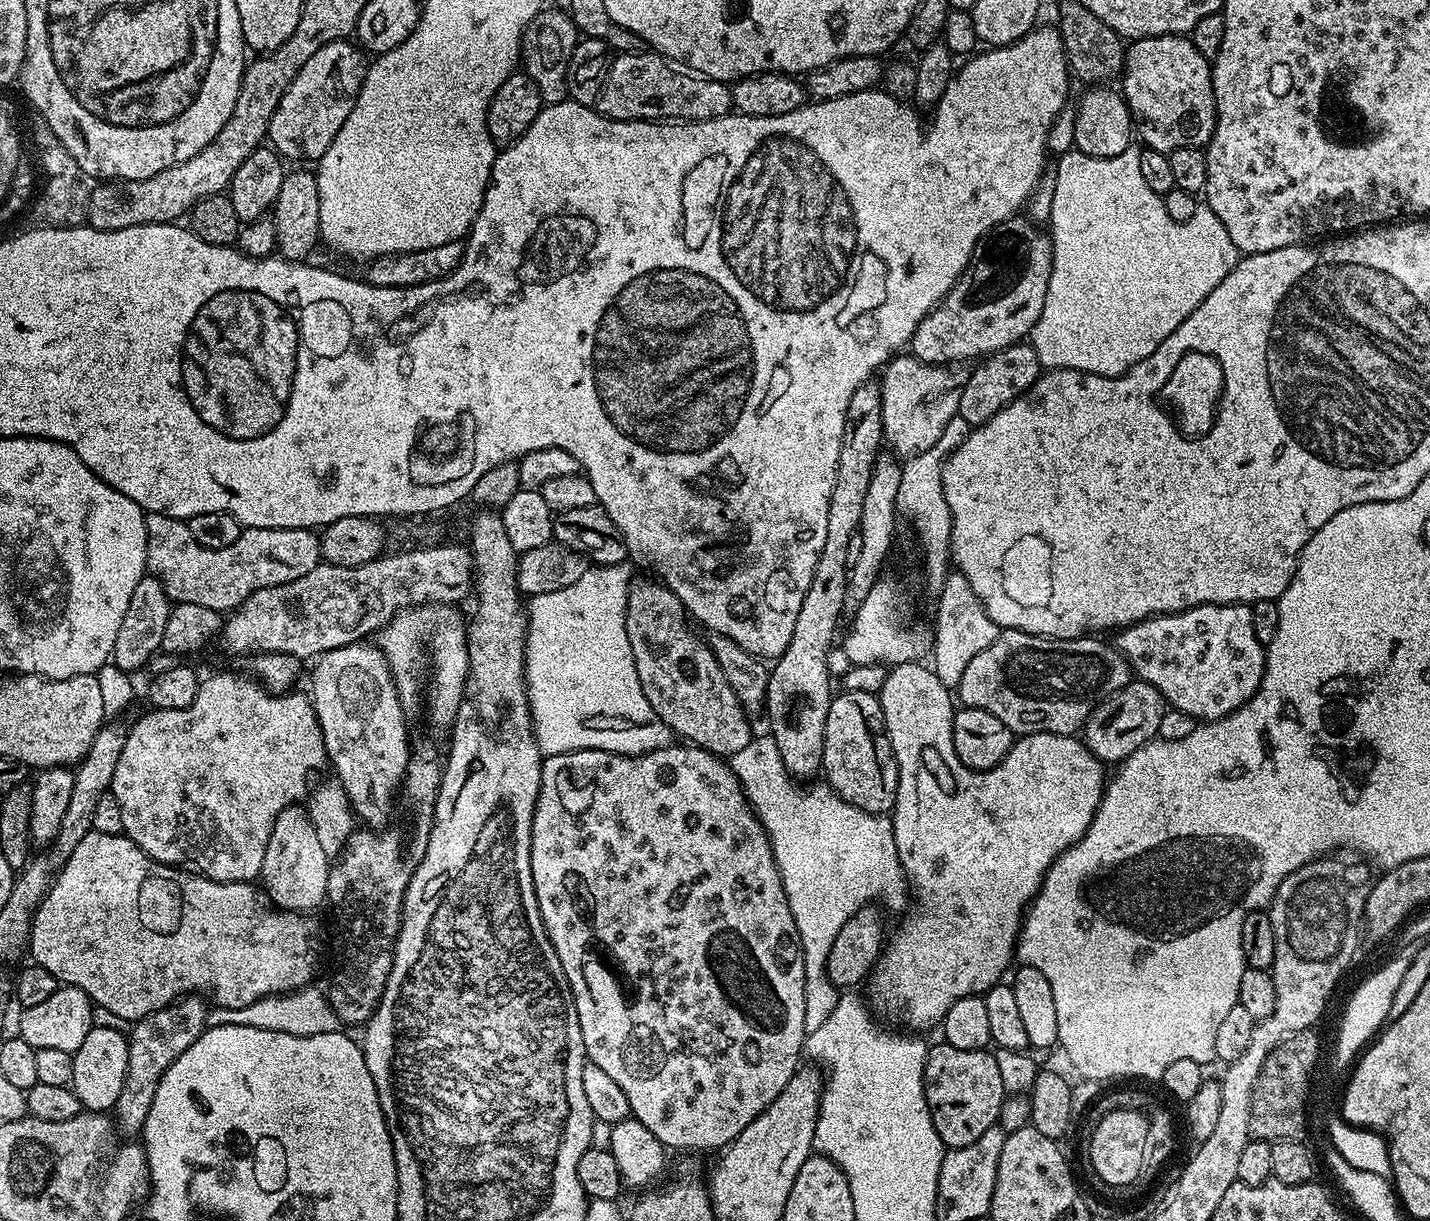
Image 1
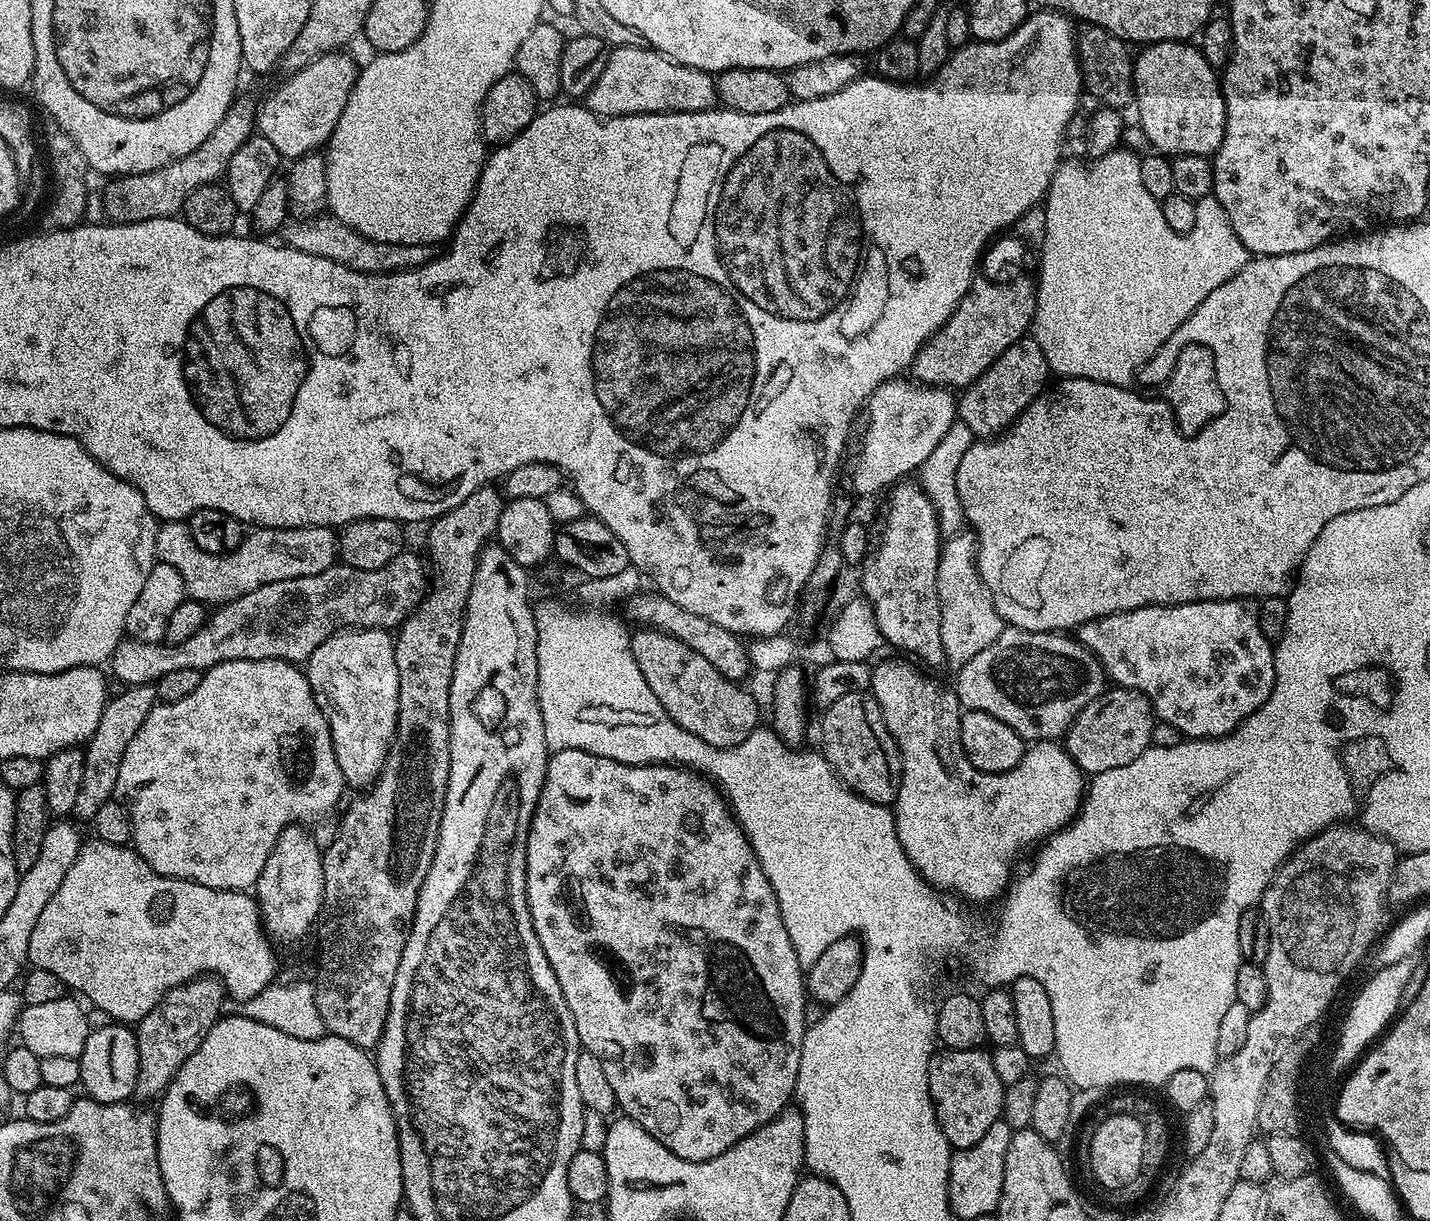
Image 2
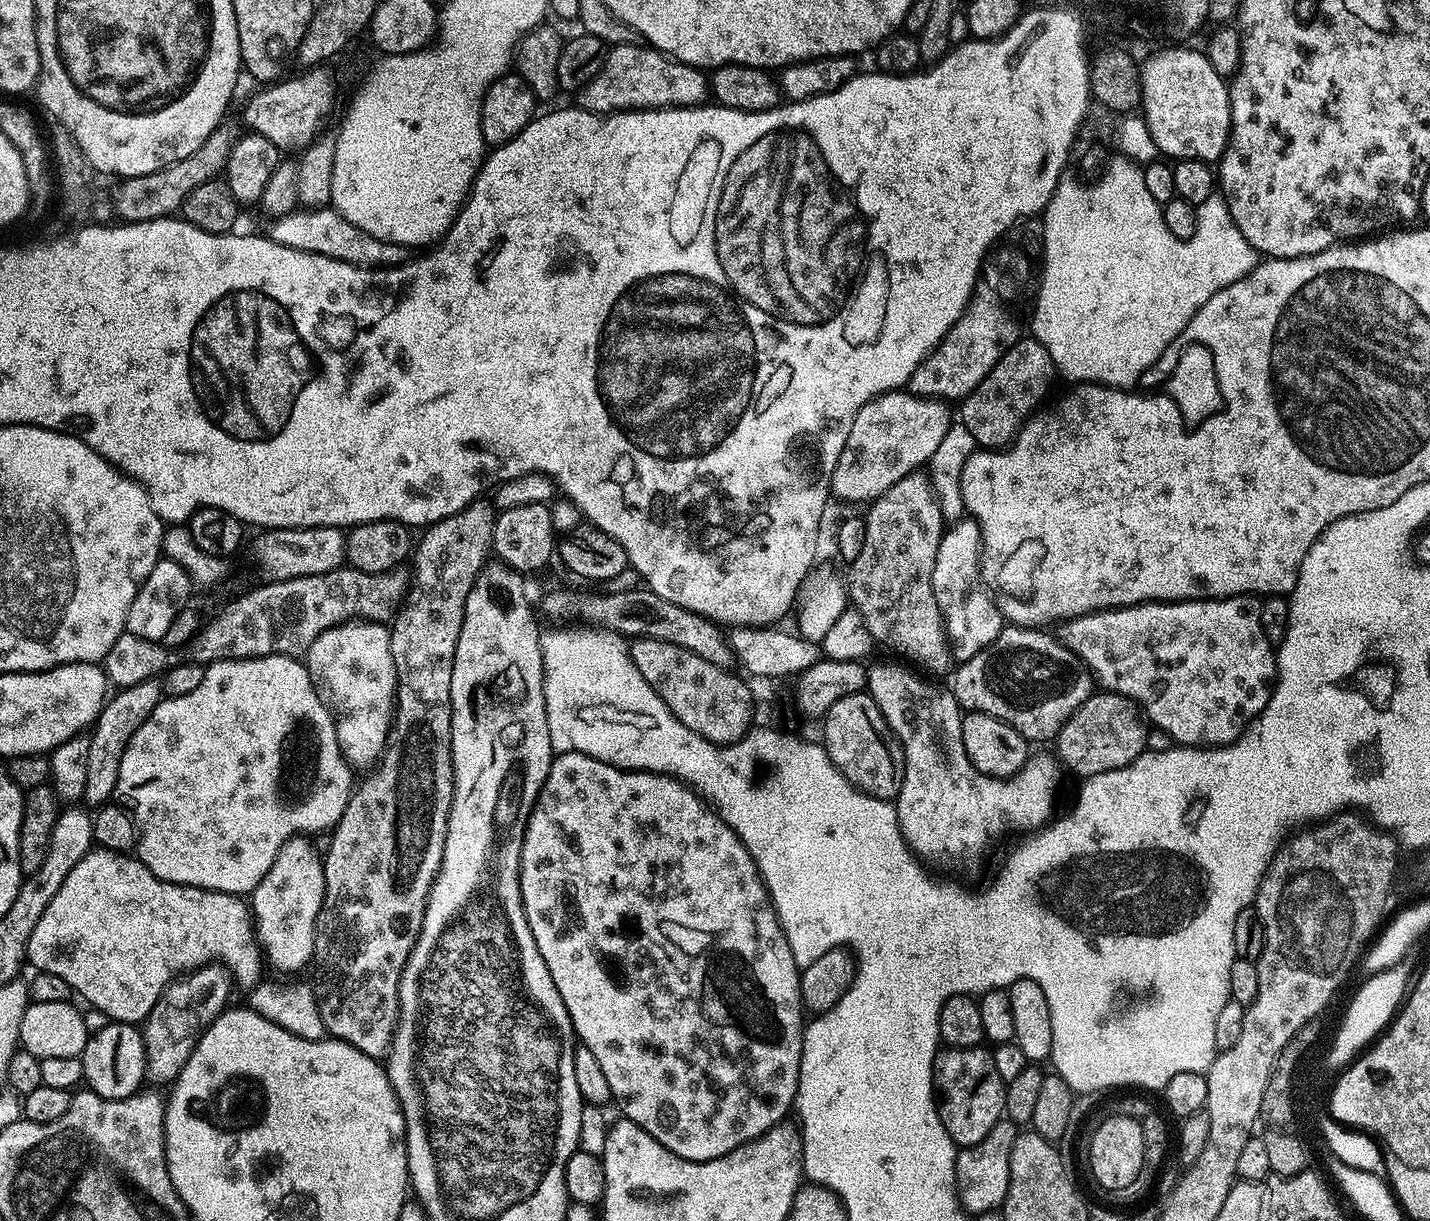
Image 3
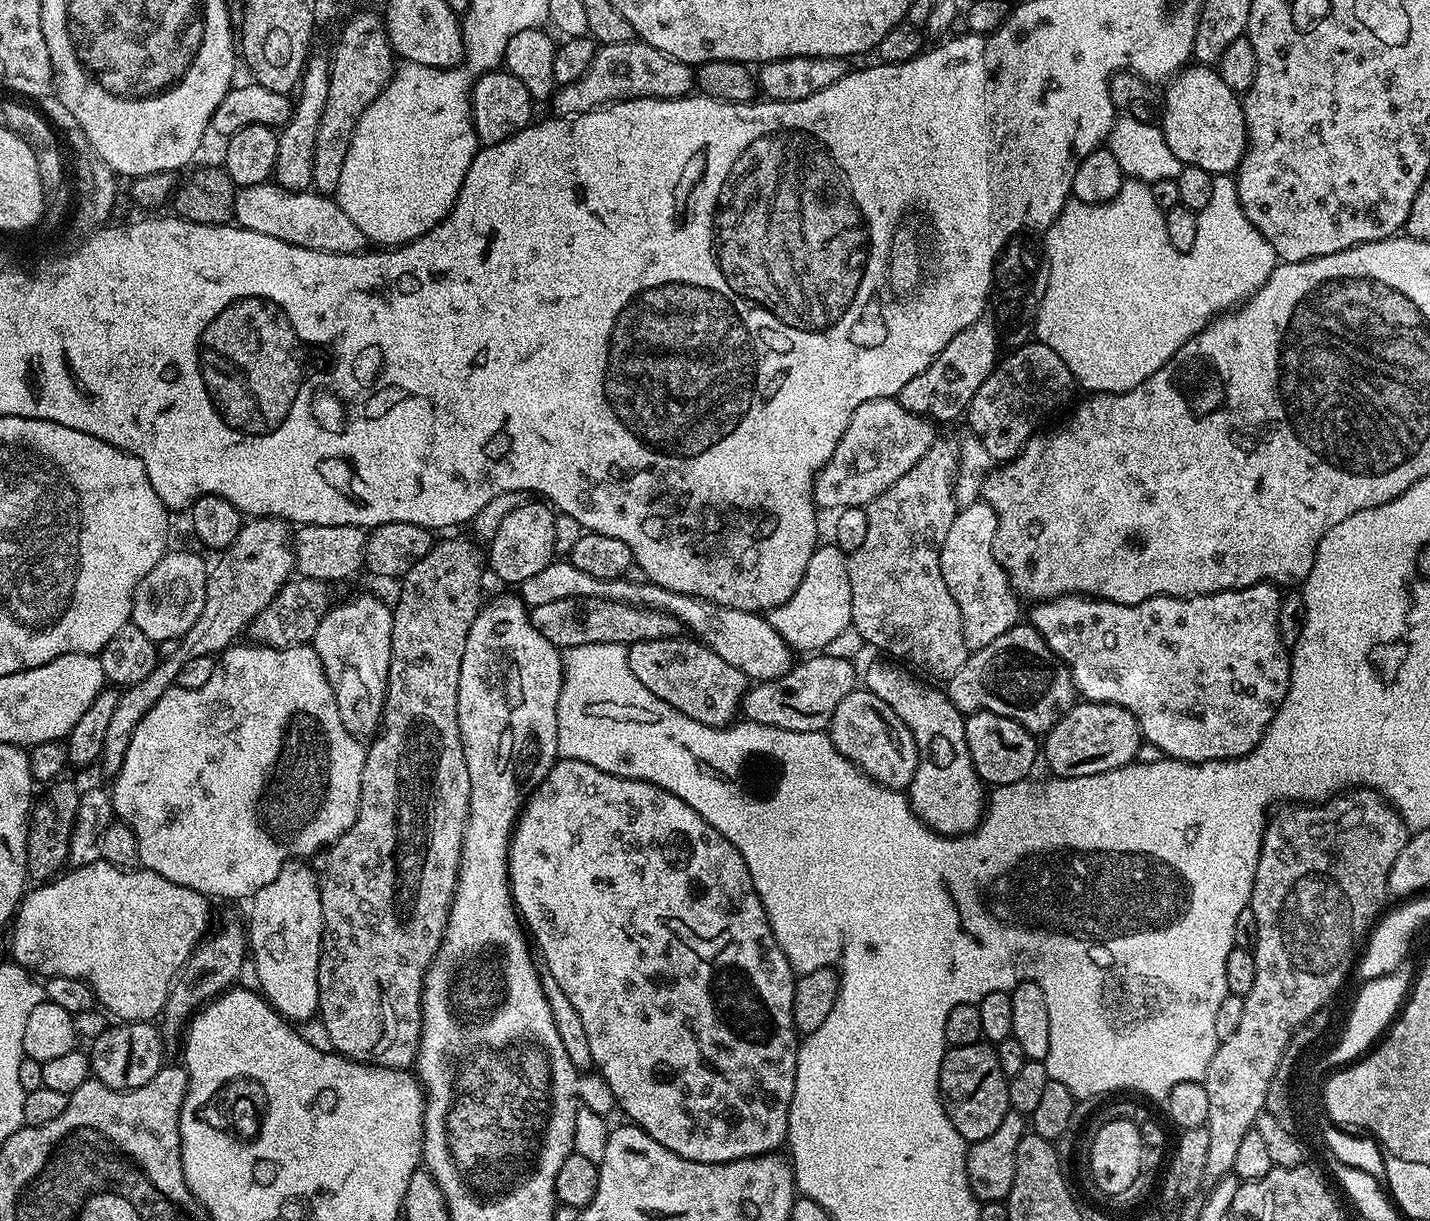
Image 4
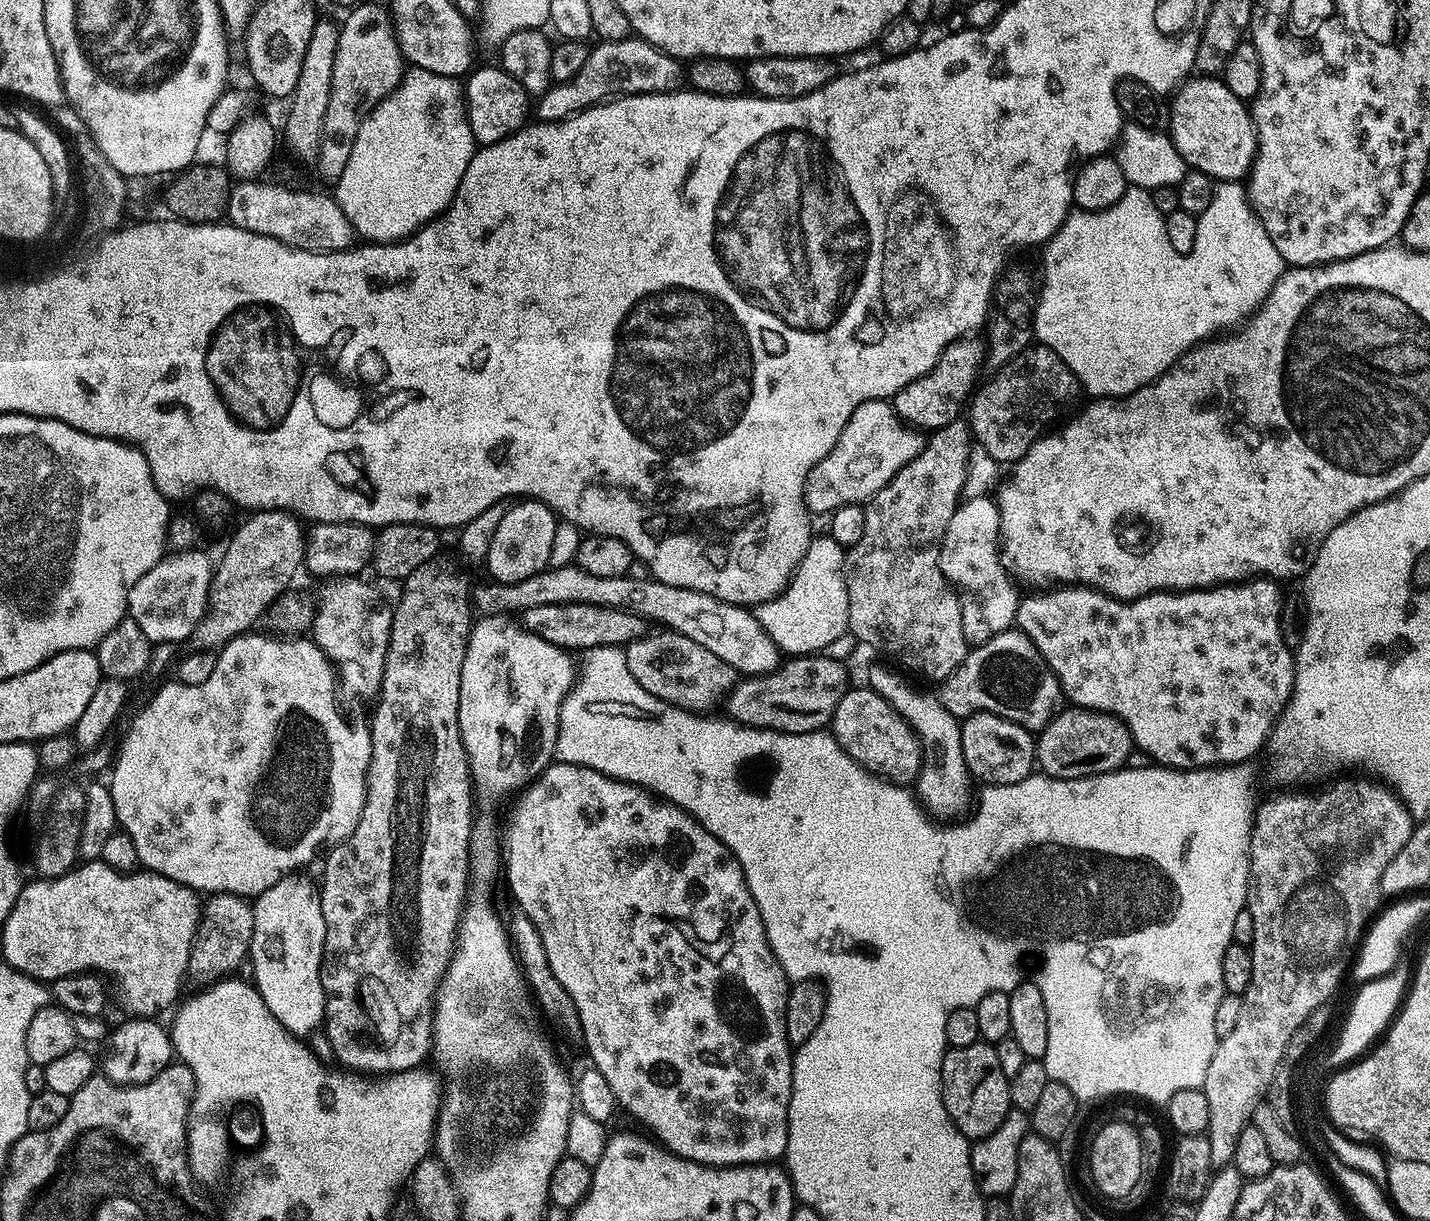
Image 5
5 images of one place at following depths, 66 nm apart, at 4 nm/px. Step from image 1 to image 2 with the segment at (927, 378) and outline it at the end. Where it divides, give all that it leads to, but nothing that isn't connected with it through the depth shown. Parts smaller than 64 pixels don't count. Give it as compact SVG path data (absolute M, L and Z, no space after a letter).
M893 378L872 391L866 401L868 421L860 449L848 468L848 480L860 496L883 493L915 473L930 458L934 446L958 420L958 400L947 388L934 388L911 379Z

